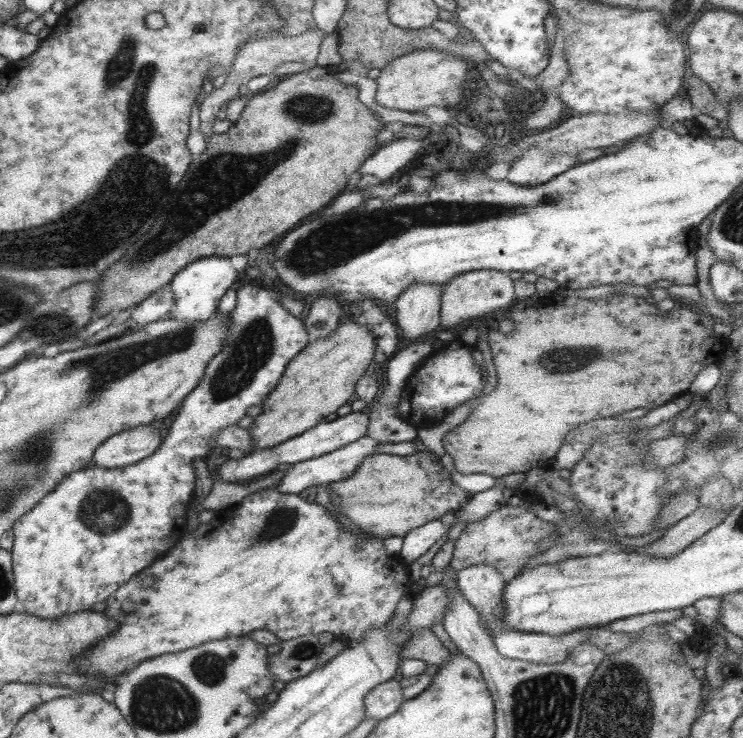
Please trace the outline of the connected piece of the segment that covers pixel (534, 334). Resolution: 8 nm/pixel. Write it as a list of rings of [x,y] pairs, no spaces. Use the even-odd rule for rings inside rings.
[[[621,294],[587,300],[550,295],[533,301],[524,297],[512,303],[509,319],[514,326],[511,332],[490,331],[487,334],[497,384],[489,394],[473,402],[473,410],[463,424],[443,436],[445,453],[451,456],[453,470],[459,474],[488,474],[496,479],[511,472],[524,473],[533,467],[548,469],[567,431],[581,423],[615,417],[630,409],[645,407],[652,410],[681,394],[688,394],[689,385],[703,367],[718,364],[725,358],[727,345],[725,339],[713,332],[711,326],[715,318],[707,313],[694,313],[685,305],[662,311],[655,303],[647,303],[644,297]],[[591,320],[601,328],[597,334],[599,338],[587,334],[587,322]],[[623,348],[627,354],[615,354]]]

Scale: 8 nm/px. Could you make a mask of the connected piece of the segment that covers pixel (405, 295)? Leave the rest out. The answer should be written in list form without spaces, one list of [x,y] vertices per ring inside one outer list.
[[[413,282],[409,284],[391,304],[390,317],[397,328],[398,337],[403,342],[414,342],[421,338],[433,336],[433,330],[439,328],[440,296],[443,292],[443,285],[425,284],[425,282]]]

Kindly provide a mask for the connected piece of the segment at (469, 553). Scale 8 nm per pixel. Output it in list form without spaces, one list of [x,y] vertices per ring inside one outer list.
[[[504,503],[479,521],[465,525],[454,542],[455,547],[448,566],[455,572],[474,565],[488,565],[497,572],[507,567],[524,568],[528,558],[540,552],[540,546],[537,545],[547,539],[553,530],[555,525],[552,522],[539,519],[528,507]]]

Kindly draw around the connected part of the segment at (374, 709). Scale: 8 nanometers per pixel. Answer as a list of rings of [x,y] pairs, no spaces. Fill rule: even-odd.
[[[397,677],[382,682],[373,687],[373,689],[363,697],[365,718],[381,720],[393,714],[403,701],[401,685]]]

